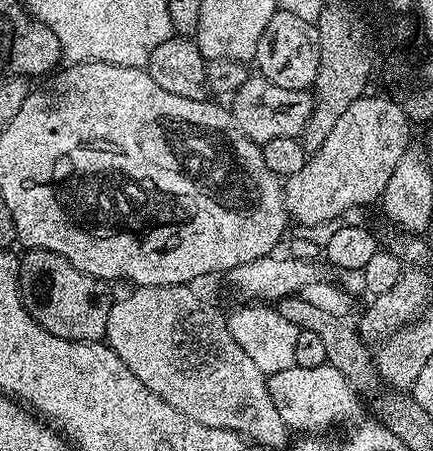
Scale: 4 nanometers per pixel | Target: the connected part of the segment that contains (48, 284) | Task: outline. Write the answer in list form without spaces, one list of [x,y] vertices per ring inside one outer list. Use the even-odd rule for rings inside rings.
[[[32,248],[21,253],[18,262],[18,285],[24,306],[34,321],[48,334],[65,340],[98,342],[106,335],[112,295],[107,281],[84,274],[60,254],[43,248]]]

